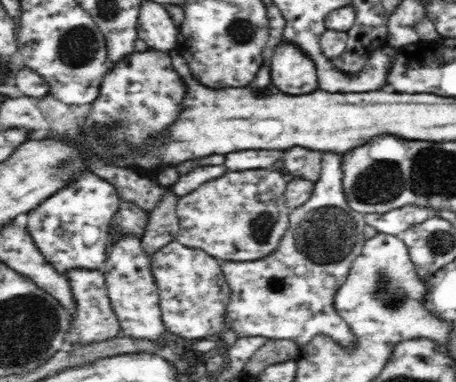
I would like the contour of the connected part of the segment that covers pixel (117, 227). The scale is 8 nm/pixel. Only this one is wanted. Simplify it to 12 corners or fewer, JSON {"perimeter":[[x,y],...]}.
{"perimeter":[[119,198],[109,225],[111,244],[144,236],[150,211]]}

